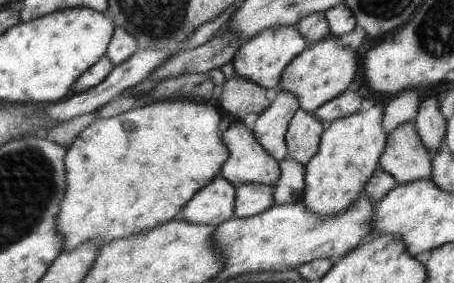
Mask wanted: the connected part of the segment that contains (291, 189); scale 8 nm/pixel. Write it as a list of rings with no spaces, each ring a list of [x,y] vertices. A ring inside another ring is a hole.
[[[378,103],[364,113],[351,113],[326,124],[318,151],[306,166],[289,158],[280,161],[281,174],[273,187],[273,203],[290,203],[301,197],[305,207],[325,217],[350,207],[365,191],[366,182],[379,167],[386,147],[388,133],[382,127],[384,108],[384,103]]]

